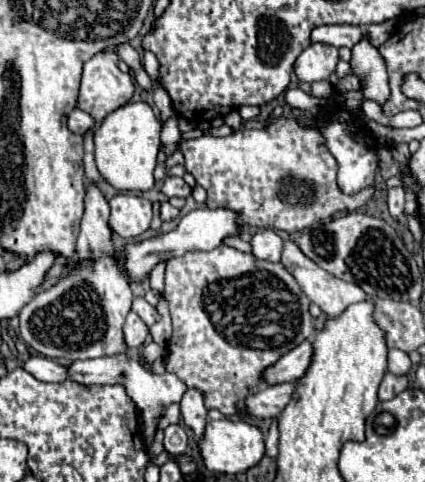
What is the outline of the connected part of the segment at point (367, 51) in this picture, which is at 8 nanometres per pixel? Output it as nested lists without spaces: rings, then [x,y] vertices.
[[[363,36],[363,40],[351,52],[353,52],[351,70],[361,80],[363,96],[383,104],[389,98],[389,84],[387,84],[385,62],[383,62],[379,50],[375,46],[371,46],[369,40]]]

